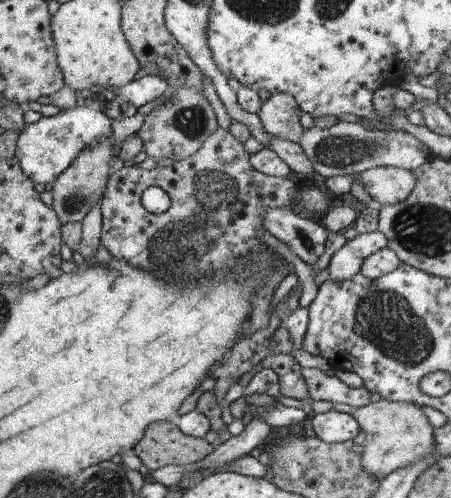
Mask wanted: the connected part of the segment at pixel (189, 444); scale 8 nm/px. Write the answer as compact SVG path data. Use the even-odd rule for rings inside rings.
M170 420L151 422L134 449L148 470L156 470L169 464L202 461L214 446L204 437L186 434Z

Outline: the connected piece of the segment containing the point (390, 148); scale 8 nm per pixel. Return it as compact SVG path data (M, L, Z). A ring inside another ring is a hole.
M340 119L336 124L330 126L330 128L313 126L310 129L306 129L303 132L303 137L299 145L303 148L309 161L313 162L314 170L322 181L331 176L346 176L346 174L357 176L361 172L374 167L400 167L401 169L413 171L415 168L422 166L428 158L433 157L430 150L428 153L423 151L423 147L426 147L426 145L407 131L403 131L402 129L368 130L368 128L365 128L361 123L344 119Z

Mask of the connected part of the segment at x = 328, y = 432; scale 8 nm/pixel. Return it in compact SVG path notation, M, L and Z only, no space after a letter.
M331 409L325 413L316 413L312 418L312 430L327 443L341 443L356 438L361 428L352 415Z

